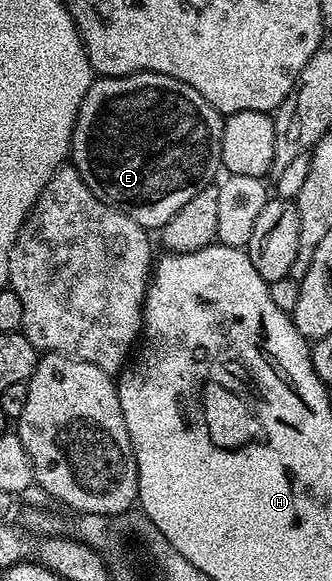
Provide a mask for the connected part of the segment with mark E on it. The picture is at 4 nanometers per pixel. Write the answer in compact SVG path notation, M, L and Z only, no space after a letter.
M141 72L124 77L99 77L92 80L85 99L81 99L81 111L77 111L77 123L71 136L69 161L97 199L129 215L141 228L159 231L197 191L220 176L223 122L218 111L201 99L189 83L181 83L181 79Z

